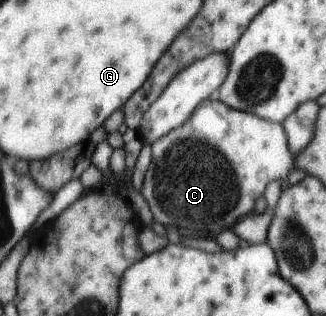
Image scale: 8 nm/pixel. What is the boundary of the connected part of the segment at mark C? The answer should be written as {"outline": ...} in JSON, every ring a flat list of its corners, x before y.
{"outline":[[208,98,195,108,183,125,152,143,151,149,152,160,140,193,149,204,154,221,162,223,167,229,169,225,183,229,197,225,197,231,205,231,209,227,213,239,221,231,231,230,241,218,253,213,255,201,263,195,265,187,289,173,293,157,281,123,229,107,221,100,211,101]]}

